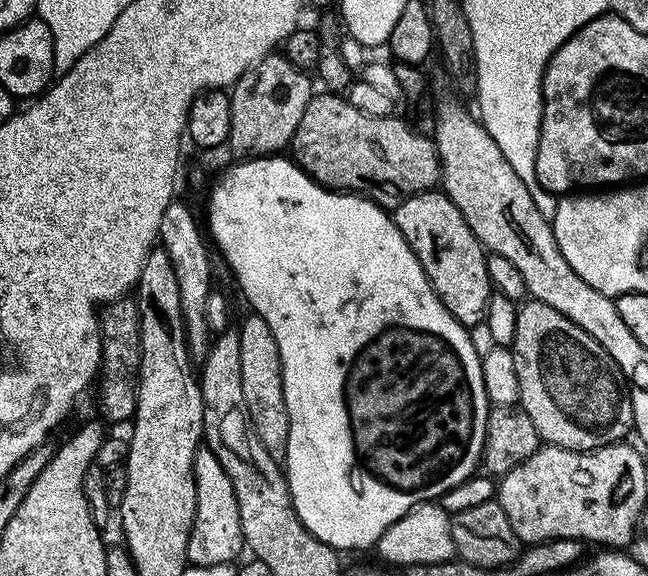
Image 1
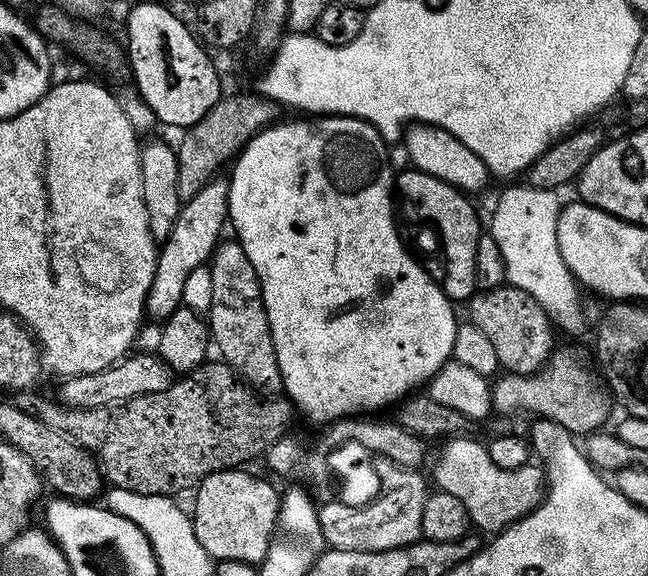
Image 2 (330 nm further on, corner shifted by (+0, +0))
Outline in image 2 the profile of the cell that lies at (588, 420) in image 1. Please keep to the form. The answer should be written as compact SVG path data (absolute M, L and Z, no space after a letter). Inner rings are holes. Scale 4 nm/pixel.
M511 286L495 288L489 292L477 291L466 308L470 315L470 322L486 334L486 339L493 344L498 354L500 368L505 373L517 376L531 376L533 372L544 367L549 356L554 351L552 344L553 321L549 313L530 294Z

